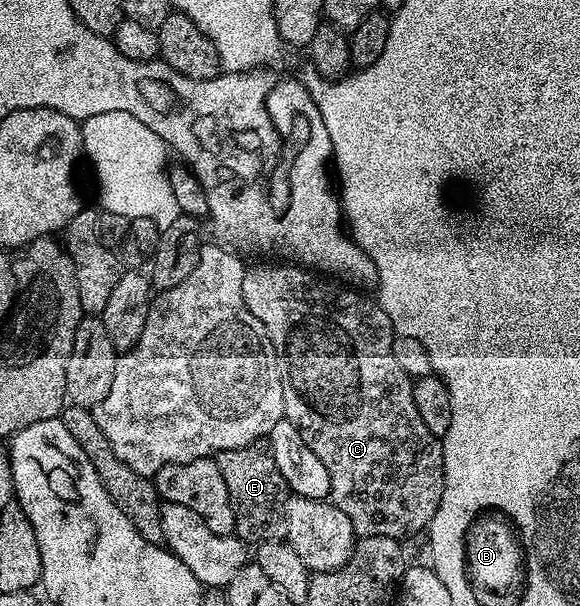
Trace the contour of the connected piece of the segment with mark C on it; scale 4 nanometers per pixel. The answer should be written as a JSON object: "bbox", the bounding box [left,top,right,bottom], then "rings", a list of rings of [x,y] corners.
{"bbox":[241,262,444,540],"rings":[[[262,262],[260,266],[250,266],[241,283],[244,290],[244,302],[256,318],[268,330],[268,338],[272,338],[272,346],[278,355],[278,366],[282,369],[282,385],[284,386],[284,410],[285,419],[292,421],[296,430],[300,430],[300,438],[308,442],[308,450],[324,462],[328,469],[328,482],[330,483],[329,499],[336,507],[351,519],[355,533],[359,537],[383,536],[393,540],[402,540],[413,532],[425,533],[430,527],[432,518],[440,506],[440,494],[444,494],[444,458],[442,457],[442,445],[439,437],[424,426],[424,418],[420,418],[420,410],[416,410],[416,398],[414,397],[414,380],[404,370],[400,370],[396,358],[392,354],[394,337],[396,335],[388,314],[378,305],[377,299],[361,296],[361,291],[345,292],[342,288],[336,288],[335,281],[326,279],[316,272],[306,269],[298,264],[288,262]]]}

